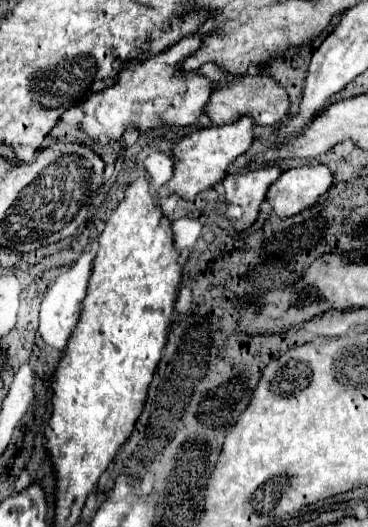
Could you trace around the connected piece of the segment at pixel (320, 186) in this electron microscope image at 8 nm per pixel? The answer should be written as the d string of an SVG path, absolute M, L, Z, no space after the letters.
M314 164L312 168L290 168L268 188L266 200L280 218L288 218L316 204L318 196L328 192L330 186L332 170L324 164Z

